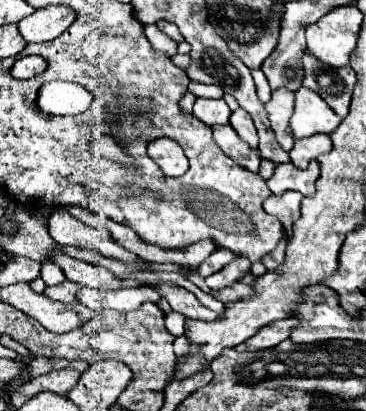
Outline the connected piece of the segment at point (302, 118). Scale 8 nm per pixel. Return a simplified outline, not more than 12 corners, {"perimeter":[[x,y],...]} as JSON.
{"perimeter":[[302,86],[290,120],[294,138],[330,134],[340,118]]}

